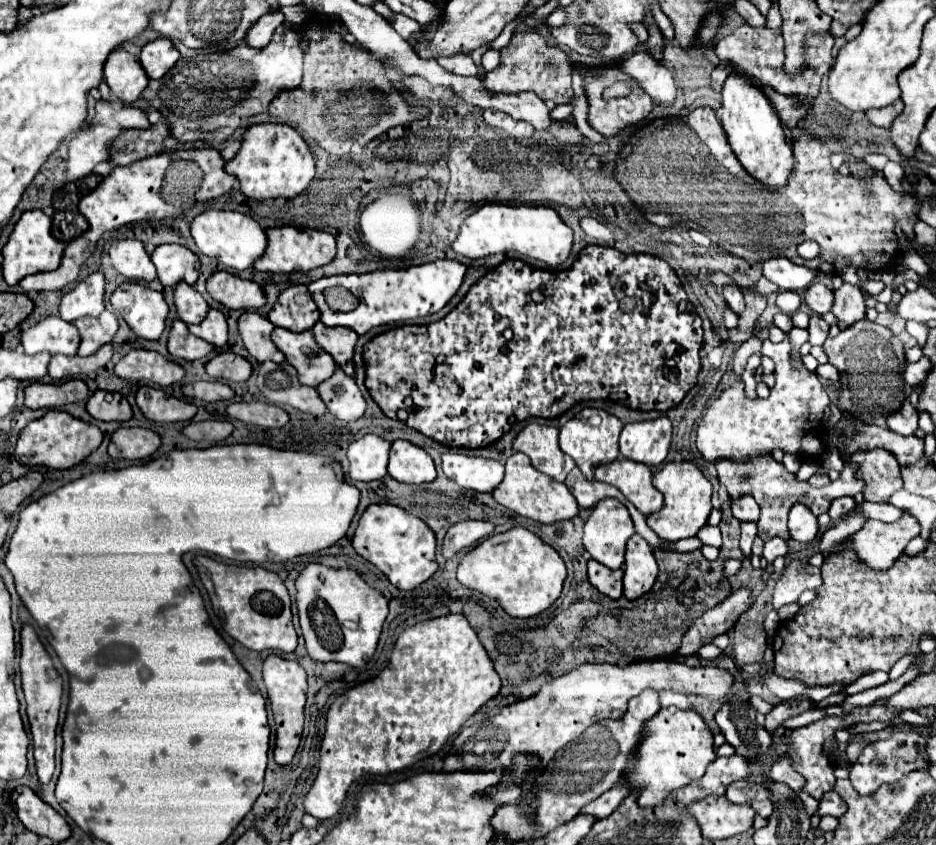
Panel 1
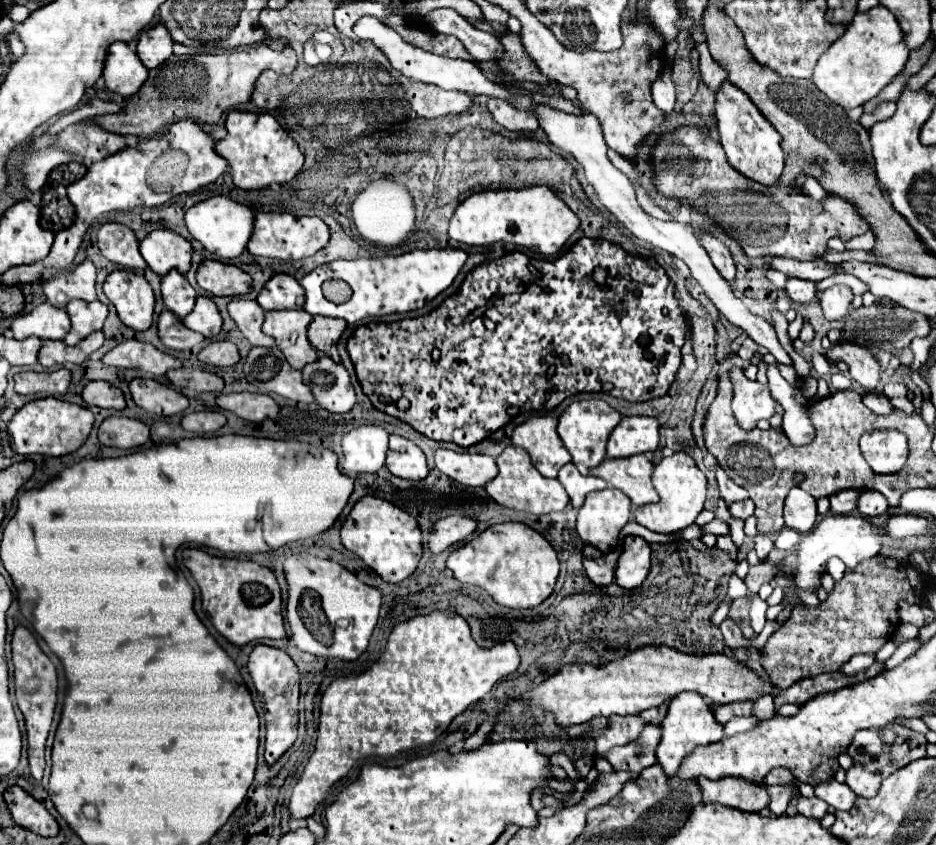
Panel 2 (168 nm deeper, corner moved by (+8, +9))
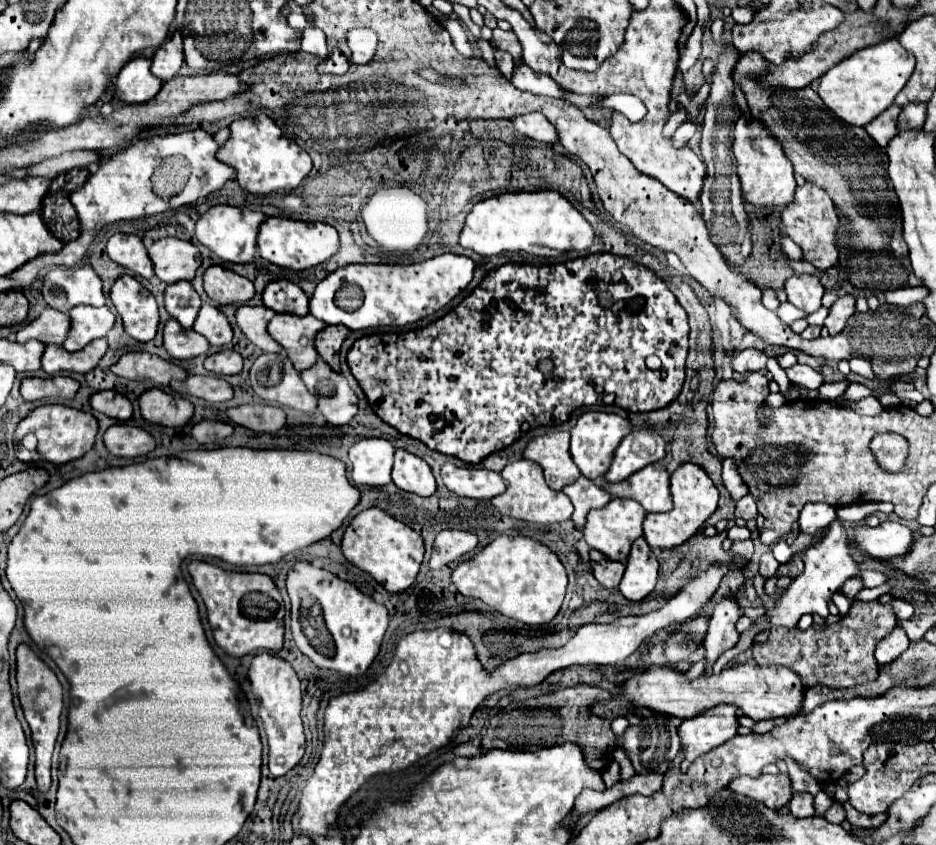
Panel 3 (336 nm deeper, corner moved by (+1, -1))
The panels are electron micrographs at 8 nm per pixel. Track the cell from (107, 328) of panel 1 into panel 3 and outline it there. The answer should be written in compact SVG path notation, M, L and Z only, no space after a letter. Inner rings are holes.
M77 305L69 311L69 317L71 317L71 329L63 343L67 351L83 349L93 339L105 337L115 323L115 315L107 307L97 309L97 307Z

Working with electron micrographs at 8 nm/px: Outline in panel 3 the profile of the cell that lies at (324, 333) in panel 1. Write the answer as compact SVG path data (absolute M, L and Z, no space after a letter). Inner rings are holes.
M327 325L315 335L315 349L331 369L339 371L339 349L347 339L349 329L345 325Z

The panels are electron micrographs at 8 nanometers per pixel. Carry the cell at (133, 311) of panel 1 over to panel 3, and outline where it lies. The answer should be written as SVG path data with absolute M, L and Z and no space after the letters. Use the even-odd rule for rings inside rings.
M121 275L111 287L111 301L125 323L125 331L137 341L157 335L159 311L155 297L131 275Z

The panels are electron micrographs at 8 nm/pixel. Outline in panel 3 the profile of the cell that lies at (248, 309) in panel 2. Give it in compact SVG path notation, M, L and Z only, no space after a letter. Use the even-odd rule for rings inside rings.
M239 305L239 309L237 309L237 325L245 333L245 337L265 353L267 351L275 353L275 351L283 349L267 333L267 325L273 315L275 315L275 311L267 309L265 305Z

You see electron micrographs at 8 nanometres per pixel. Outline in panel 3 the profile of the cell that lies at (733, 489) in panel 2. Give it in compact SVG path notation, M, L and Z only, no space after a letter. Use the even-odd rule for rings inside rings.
M723 459L723 485L727 487L727 491L731 493L731 497L735 501L749 493L745 481L741 479L741 475L737 471L737 463L733 459Z

